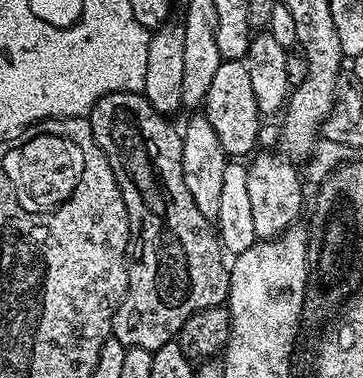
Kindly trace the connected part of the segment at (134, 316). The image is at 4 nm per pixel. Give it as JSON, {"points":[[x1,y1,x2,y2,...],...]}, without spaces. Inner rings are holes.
{"points":[[142,92,106,94,91,109,89,121,121,188,131,229,131,242,127,245,127,291,111,321,111,337,125,347,153,352,176,341,187,318,197,311,226,303,231,287,229,262,216,227,201,214,185,186,180,131,167,126,168,119,155,111,145,95],[123,130,139,130,140,138]]}

